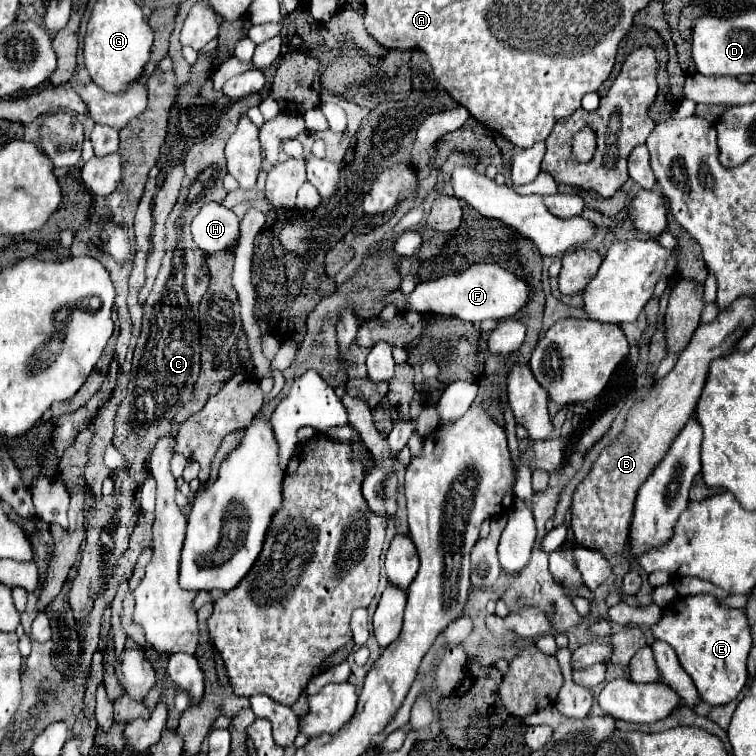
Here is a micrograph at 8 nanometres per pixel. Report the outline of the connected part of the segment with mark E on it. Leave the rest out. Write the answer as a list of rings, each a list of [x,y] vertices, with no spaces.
[[[711,594],[687,596],[665,608],[661,620],[651,626],[651,634],[677,652],[681,668],[693,678],[703,702],[723,706],[733,702],[745,688],[749,680],[745,662],[751,650],[751,634],[743,610],[717,606],[717,598]]]

